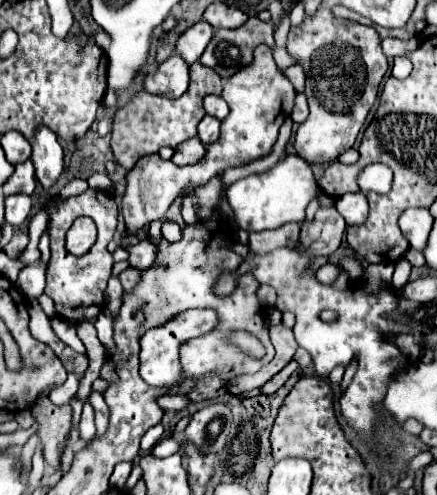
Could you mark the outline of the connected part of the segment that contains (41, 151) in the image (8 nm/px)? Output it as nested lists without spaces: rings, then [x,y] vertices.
[[[46,126],[36,128],[34,136],[30,138],[30,144],[32,144],[30,160],[36,168],[36,178],[44,188],[50,188],[64,172],[62,146],[58,144],[56,134]]]

